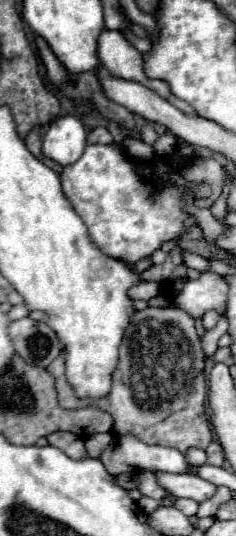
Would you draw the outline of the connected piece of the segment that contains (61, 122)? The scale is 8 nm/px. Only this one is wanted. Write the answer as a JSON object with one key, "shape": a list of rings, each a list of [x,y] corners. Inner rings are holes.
{"shape":[[[59,116],[51,122],[43,138],[43,154],[61,166],[73,164],[85,150],[85,124],[79,116]]]}

